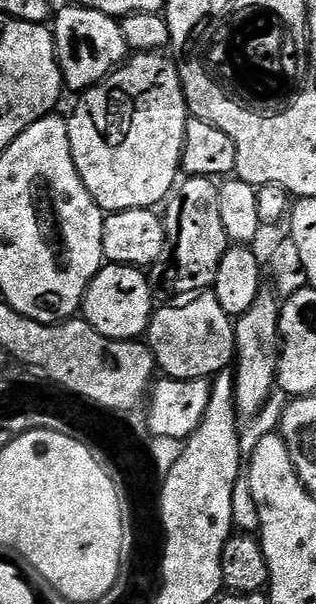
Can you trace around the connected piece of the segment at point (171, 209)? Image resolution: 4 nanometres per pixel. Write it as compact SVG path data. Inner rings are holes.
M203 177L186 178L164 204L163 222L163 253L147 271L154 296L161 301L173 301L178 297L193 297L208 292L219 273L219 261L223 261L225 252L231 246L219 213L218 184Z

